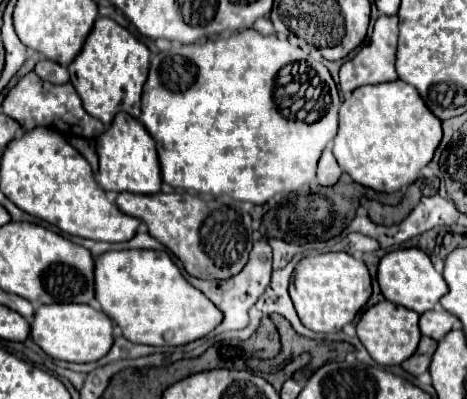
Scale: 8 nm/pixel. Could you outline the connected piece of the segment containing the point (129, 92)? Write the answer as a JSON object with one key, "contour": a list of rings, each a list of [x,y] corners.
{"contour":[[[98,18],[84,48],[68,66],[68,70],[70,82],[82,98],[84,110],[108,126],[118,112],[126,112],[134,118],[140,116],[142,82],[146,82],[148,66],[150,50],[134,34],[110,18]]]}

